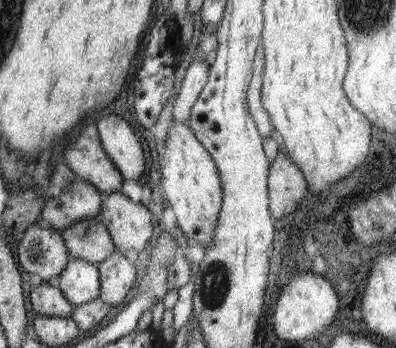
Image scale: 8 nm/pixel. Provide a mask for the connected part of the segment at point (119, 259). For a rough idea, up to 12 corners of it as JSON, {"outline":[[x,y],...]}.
{"outline":[[115,251],[97,264],[99,299],[118,306],[136,282],[132,257]]}

